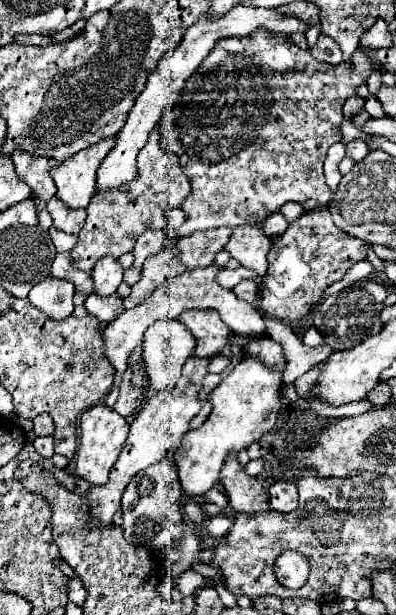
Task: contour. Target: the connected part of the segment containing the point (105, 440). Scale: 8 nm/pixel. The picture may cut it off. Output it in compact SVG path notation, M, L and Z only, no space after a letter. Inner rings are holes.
M95 405L87 409L81 415L81 439L75 455L75 473L93 485L103 485L109 479L109 471L123 449L123 441L127 439L127 433L129 433L127 419L115 413L111 407Z

